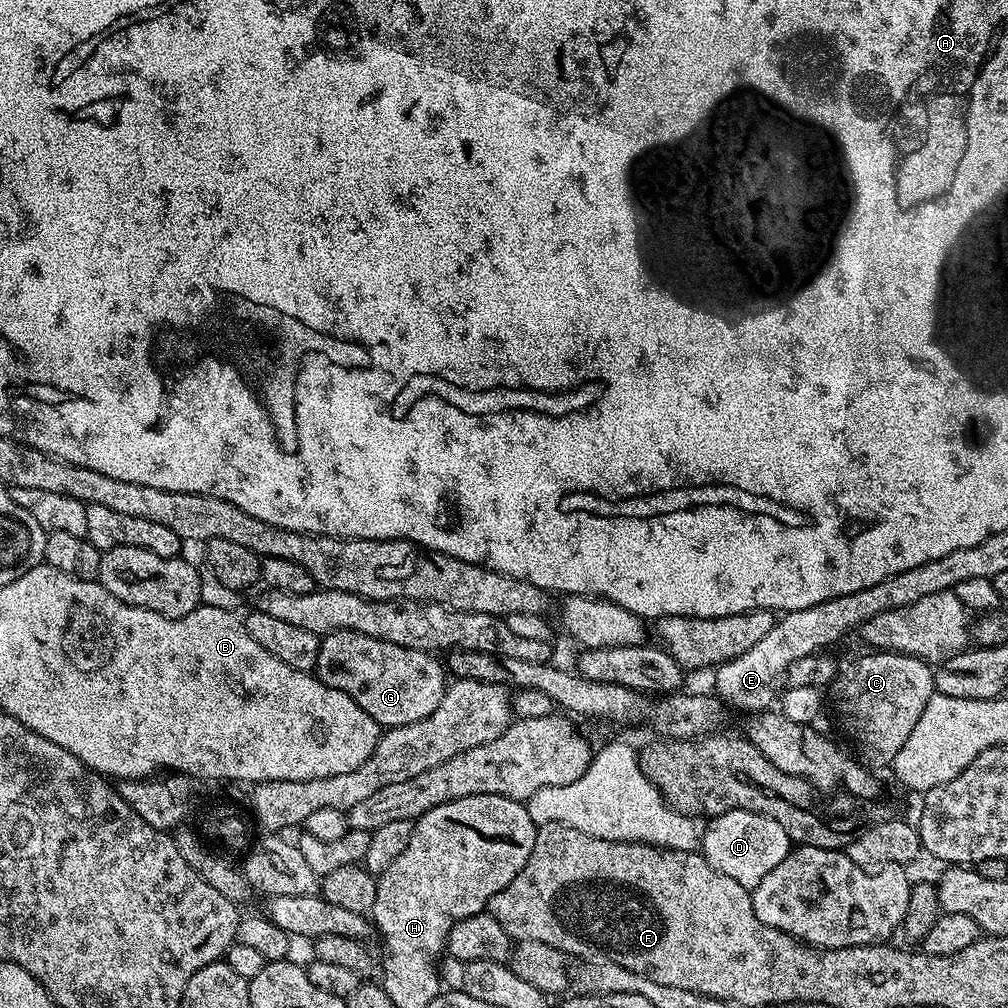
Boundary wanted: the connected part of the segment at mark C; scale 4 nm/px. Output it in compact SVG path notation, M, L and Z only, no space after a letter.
M872 650L867 654L837 675L830 693L841 722L860 747L859 759L869 769L887 769L894 762L894 754L910 738L918 718L922 718L926 702L936 692L936 673L928 661L900 650Z

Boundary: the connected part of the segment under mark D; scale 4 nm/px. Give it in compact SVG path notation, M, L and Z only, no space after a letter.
M735 808L721 816L711 817L707 821L708 829L702 832L702 854L718 874L734 878L746 889L754 889L782 858L786 858L794 847L794 841L787 830L774 818L761 812L751 812Z

